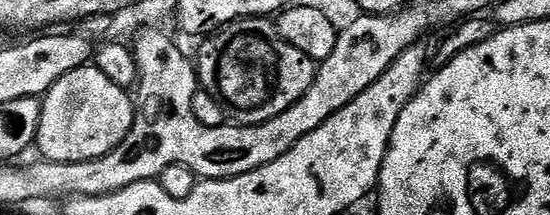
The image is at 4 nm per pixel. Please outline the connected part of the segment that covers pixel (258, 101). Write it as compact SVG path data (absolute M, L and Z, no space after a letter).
M253 16L247 20L234 20L221 25L219 31L201 41L196 55L196 71L201 91L212 94L216 102L225 110L227 117L235 125L263 124L276 114L284 114L312 86L316 71L316 61L308 54L296 50L278 33L278 25L273 19Z

